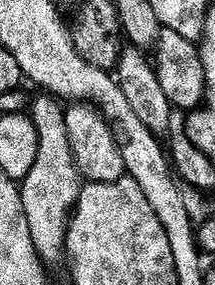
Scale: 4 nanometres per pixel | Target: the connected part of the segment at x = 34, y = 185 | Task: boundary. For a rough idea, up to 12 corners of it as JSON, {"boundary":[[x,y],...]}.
{"boundary":[[35,96],[19,190],[35,253],[64,257],[81,175],[60,101]]}

